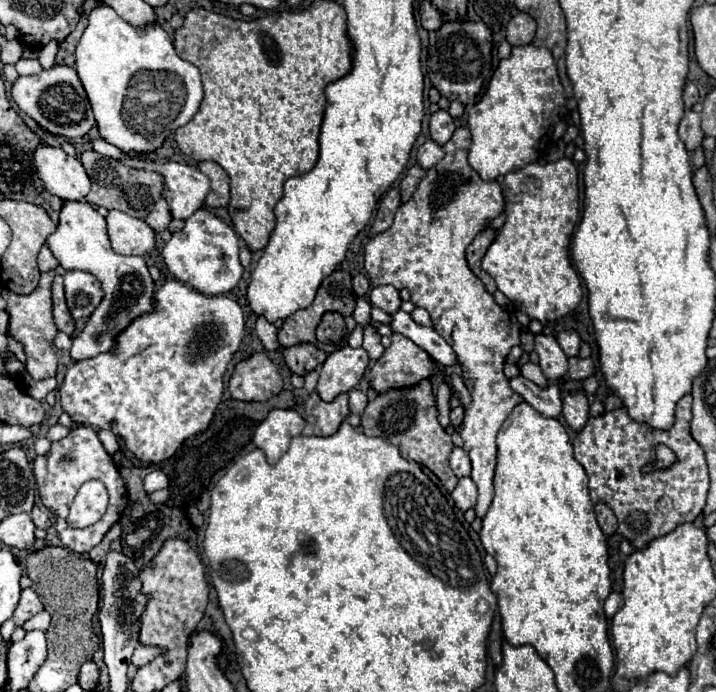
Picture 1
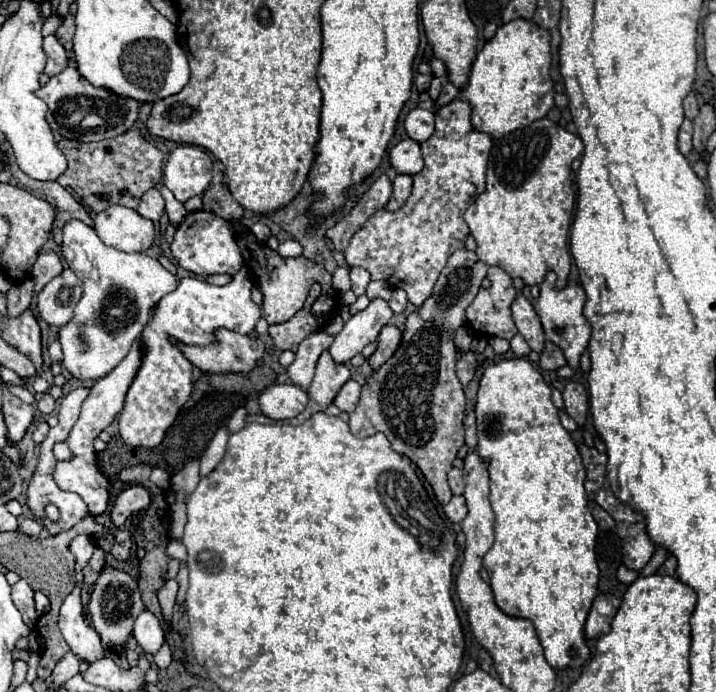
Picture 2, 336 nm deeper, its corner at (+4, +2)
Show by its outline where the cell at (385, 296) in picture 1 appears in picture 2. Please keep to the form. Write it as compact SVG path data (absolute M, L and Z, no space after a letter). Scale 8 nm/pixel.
M350 268L350 280L352 280L352 292L356 296L362 296L368 288L370 282L370 274L364 268Z

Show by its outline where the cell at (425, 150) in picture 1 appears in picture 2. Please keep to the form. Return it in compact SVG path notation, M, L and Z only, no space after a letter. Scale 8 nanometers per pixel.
M402 140L390 152L390 164L398 174L418 174L424 168L424 158L420 152L420 144L414 140Z

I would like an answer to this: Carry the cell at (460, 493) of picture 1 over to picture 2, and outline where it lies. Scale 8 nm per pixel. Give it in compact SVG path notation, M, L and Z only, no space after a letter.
M454 496L454 498L444 506L444 512L446 512L446 516L448 516L452 522L462 522L462 520L466 518L466 514L468 514L464 496Z

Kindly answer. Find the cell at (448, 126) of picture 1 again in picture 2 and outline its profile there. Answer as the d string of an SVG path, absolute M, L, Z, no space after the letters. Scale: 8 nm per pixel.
M414 108L404 120L406 134L416 142L426 142L434 134L434 112L424 108Z

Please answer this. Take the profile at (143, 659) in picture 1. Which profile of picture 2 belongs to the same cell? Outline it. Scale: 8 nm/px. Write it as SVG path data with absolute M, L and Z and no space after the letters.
M142 612L134 624L134 638L146 654L156 654L164 644L164 632L152 612Z

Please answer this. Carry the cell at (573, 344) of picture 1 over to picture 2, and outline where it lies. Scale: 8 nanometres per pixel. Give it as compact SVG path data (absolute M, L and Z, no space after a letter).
M548 272L546 280L540 286L540 298L536 300L536 312L542 320L546 340L552 340L556 346L560 346L568 364L576 370L578 362L580 362L580 354L584 352L584 348L588 346L588 340L590 340L590 324L582 314L586 296L584 296L582 286L578 286L578 284L568 284L564 290L556 290L554 282L556 282L556 274Z

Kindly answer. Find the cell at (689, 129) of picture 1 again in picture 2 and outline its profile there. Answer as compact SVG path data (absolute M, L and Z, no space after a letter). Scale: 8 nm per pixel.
M686 118L680 128L680 136L678 136L678 148L684 156L688 156L692 152L692 130L694 130L694 122L690 118Z

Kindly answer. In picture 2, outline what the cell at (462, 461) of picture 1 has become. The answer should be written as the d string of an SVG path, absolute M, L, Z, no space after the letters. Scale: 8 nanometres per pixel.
M452 468L452 470L448 472L448 482L450 482L452 494L462 494L462 492L464 492L464 480L462 480L462 470L458 470L458 468Z

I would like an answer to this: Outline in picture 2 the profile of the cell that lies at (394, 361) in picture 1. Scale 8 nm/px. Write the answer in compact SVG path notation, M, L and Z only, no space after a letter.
M388 324L388 326L382 328L382 332L380 332L380 336L378 336L378 348L376 348L376 352L368 358L372 370L378 370L388 358L394 356L394 352L396 352L398 346L400 346L400 340L402 340L402 332L400 332L396 326Z

